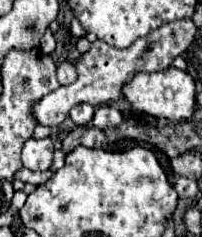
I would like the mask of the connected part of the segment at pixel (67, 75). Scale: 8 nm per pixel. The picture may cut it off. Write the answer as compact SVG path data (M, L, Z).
M62 61L62 63L58 65L58 81L60 81L62 85L70 85L70 83L76 81L76 71L74 71L74 65L72 65L72 63Z

